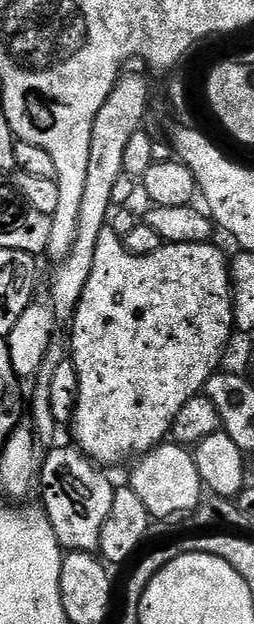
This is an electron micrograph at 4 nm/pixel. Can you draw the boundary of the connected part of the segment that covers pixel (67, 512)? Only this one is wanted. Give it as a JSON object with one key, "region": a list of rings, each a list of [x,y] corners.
{"region":[[[54,446],[40,464],[40,492],[42,488],[41,507],[46,517],[56,530],[56,538],[66,552],[98,552],[100,530],[104,530],[104,521],[112,510],[115,481],[105,476],[103,469],[89,460],[77,448],[58,448]]]}

